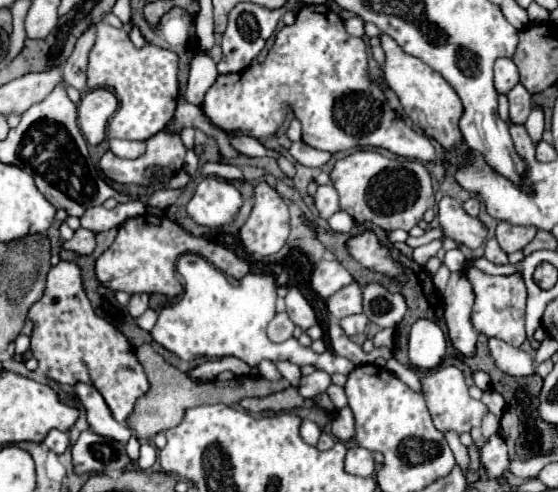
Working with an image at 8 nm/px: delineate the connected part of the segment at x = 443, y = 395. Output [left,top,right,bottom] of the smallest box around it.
[420,365,488,433]

